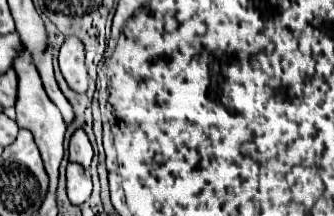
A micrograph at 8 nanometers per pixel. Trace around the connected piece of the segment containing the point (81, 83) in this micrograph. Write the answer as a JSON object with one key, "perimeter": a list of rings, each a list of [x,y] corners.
{"perimeter":[[[69,36],[61,50],[59,50],[59,66],[61,72],[69,84],[71,90],[83,94],[87,92],[89,86],[89,74],[85,68],[85,50],[83,50],[83,42],[75,36]]]}

